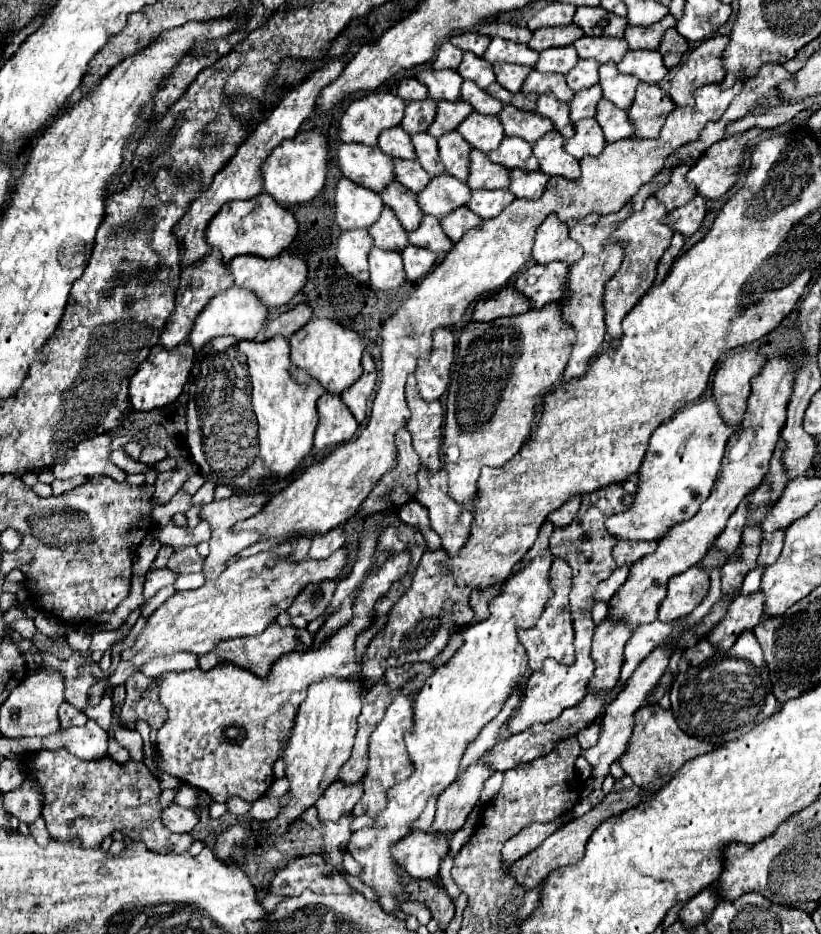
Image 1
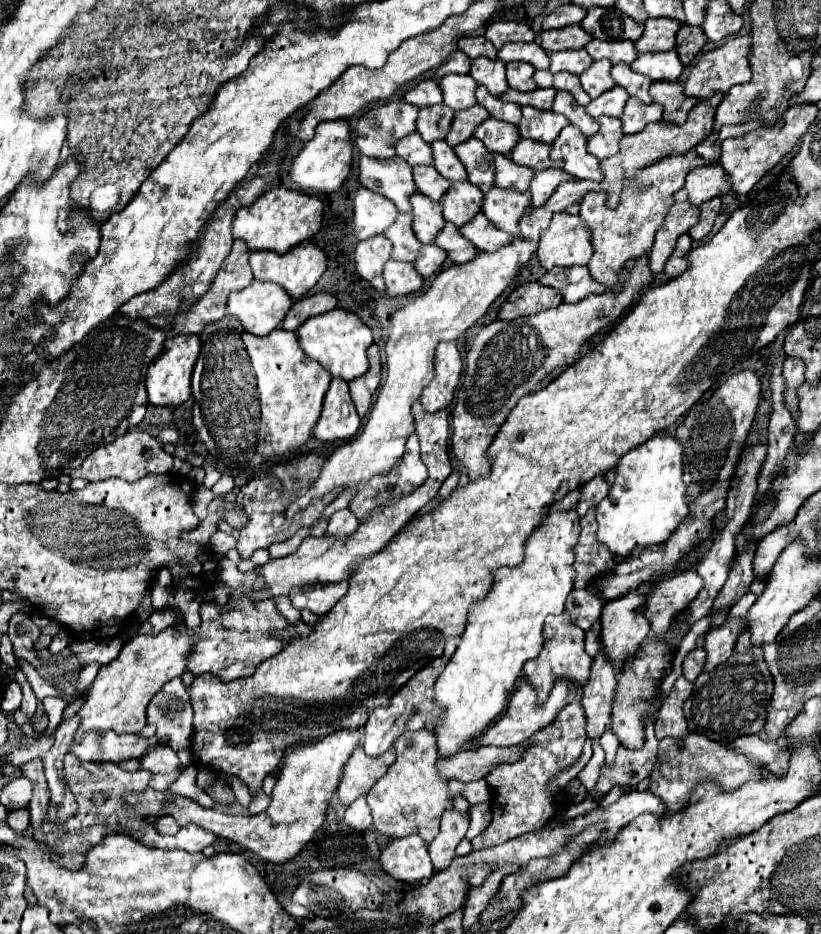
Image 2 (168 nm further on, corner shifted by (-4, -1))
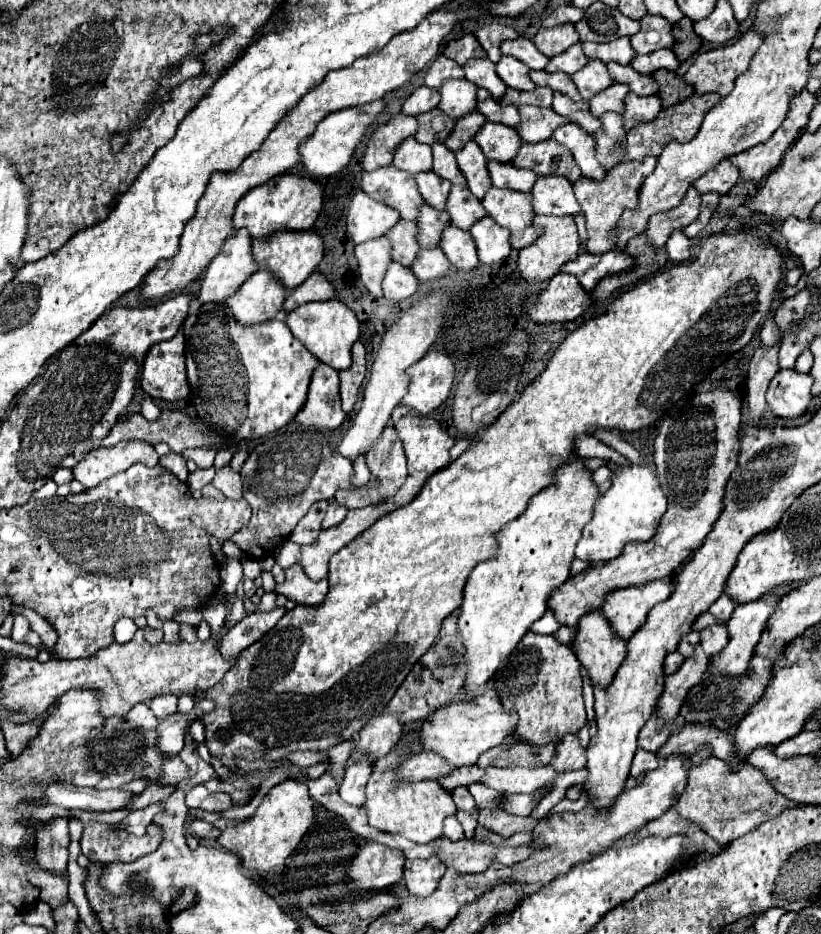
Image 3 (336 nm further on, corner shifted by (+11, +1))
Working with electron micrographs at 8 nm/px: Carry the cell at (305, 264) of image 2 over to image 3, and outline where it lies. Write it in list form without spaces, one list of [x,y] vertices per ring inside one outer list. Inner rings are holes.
[[[276,231],[276,235],[268,235],[268,239],[254,239],[252,249],[256,261],[268,267],[286,289],[296,289],[300,283],[304,283],[324,255],[324,243],[314,231]]]

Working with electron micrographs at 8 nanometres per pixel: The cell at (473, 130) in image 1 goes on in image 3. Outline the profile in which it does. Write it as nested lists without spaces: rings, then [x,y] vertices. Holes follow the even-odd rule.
[[[488,121],[474,137],[486,159],[510,163],[516,157],[516,151],[520,151],[520,135],[516,135],[514,127],[500,125]]]

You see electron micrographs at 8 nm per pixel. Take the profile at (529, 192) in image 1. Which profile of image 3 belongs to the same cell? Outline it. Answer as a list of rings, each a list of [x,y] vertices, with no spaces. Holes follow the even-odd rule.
[[[538,177],[534,189],[534,211],[542,215],[580,215],[572,183],[564,177]]]

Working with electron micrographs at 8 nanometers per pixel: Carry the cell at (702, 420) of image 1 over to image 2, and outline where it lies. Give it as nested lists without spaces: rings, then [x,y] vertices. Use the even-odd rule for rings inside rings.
[[[655,435],[643,445],[625,453],[617,465],[617,479],[609,491],[609,495],[597,505],[597,539],[607,545],[615,555],[629,555],[631,549],[659,545],[675,533],[675,529],[687,519],[689,503],[687,503],[687,485],[683,483],[683,447],[677,435]]]

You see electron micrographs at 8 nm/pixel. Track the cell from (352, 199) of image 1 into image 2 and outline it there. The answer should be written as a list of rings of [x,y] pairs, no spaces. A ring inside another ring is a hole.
[[[359,187],[353,199],[353,233],[357,239],[369,239],[383,233],[397,217],[397,207],[387,197]]]

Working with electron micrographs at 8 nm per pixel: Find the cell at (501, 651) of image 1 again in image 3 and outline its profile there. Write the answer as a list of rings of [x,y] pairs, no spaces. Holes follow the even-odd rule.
[[[572,459],[572,463],[562,463],[556,469],[554,483],[544,491],[534,495],[526,507],[526,511],[514,521],[506,523],[498,533],[498,551],[492,559],[480,561],[468,577],[464,587],[464,601],[458,617],[458,633],[464,639],[466,647],[466,663],[468,663],[468,679],[462,689],[462,697],[476,697],[482,693],[484,685],[496,673],[500,663],[510,657],[516,649],[518,641],[524,637],[528,627],[540,619],[546,611],[546,601],[550,593],[560,587],[570,577],[570,563],[574,561],[574,547],[582,535],[584,525],[592,519],[594,505],[598,499],[598,485],[592,481],[592,471],[584,465],[584,459]]]

